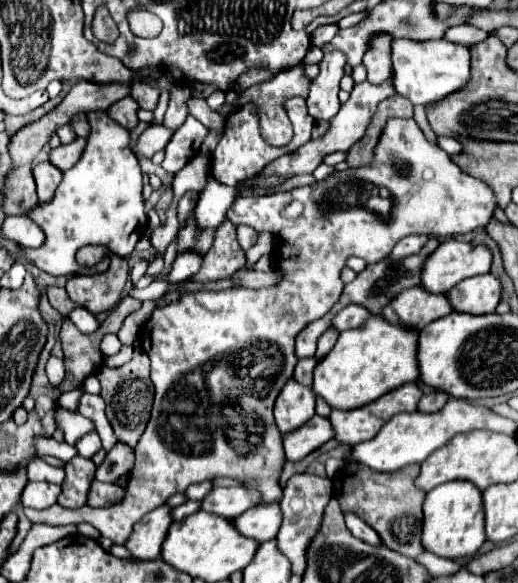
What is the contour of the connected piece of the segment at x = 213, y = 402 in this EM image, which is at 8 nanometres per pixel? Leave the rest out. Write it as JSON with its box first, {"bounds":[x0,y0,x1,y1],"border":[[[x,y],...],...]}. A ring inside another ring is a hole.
{"bounds":[24,118,498,544],"border":[[[392,118],[388,120],[380,144],[376,146],[376,156],[370,166],[364,168],[348,168],[344,172],[334,172],[322,182],[316,182],[312,186],[294,188],[292,192],[276,192],[276,194],[264,194],[264,196],[238,196],[236,204],[232,206],[232,212],[228,212],[228,220],[234,225],[248,225],[256,231],[270,232],[280,238],[280,254],[292,254],[286,258],[278,258],[278,270],[284,274],[284,280],[272,288],[260,288],[260,290],[248,290],[248,288],[236,288],[236,290],[224,290],[224,292],[196,292],[182,296],[176,304],[156,308],[148,324],[142,326],[140,338],[142,348],[152,358],[152,382],[156,388],[154,396],[154,408],[152,418],[134,448],[136,462],[130,470],[130,480],[124,498],[108,508],[78,508],[78,510],[66,510],[54,504],[52,508],[44,510],[32,510],[24,508],[24,514],[32,524],[82,524],[88,522],[104,538],[110,538],[114,544],[126,544],[126,540],[132,534],[132,526],[150,510],[164,504],[172,494],[186,492],[190,484],[198,484],[204,480],[228,476],[238,478],[248,488],[256,488],[262,494],[262,502],[280,500],[282,488],[278,484],[278,476],[284,466],[284,450],[282,450],[282,436],[276,432],[276,424],[272,420],[272,408],[274,400],[284,388],[284,384],[292,378],[294,366],[296,366],[296,354],[294,354],[294,340],[296,334],[312,320],[324,316],[340,298],[342,294],[342,280],[340,270],[346,264],[348,256],[361,257],[369,264],[375,264],[376,260],[386,258],[392,248],[410,234],[428,234],[436,238],[444,238],[450,234],[464,234],[472,232],[474,228],[484,228],[494,218],[494,210],[498,208],[498,200],[482,180],[472,178],[464,174],[450,156],[438,148],[436,144],[428,142],[418,124],[408,118]],[[374,194],[382,194],[384,200],[390,200],[390,214],[380,216],[370,206],[370,200]],[[254,346],[254,354],[244,354],[244,348]],[[236,354],[242,354],[242,372],[236,374],[232,358]],[[190,374],[196,374],[196,380],[190,378]],[[178,388],[194,388],[194,392],[178,392]],[[224,400],[236,400],[238,406],[248,414],[254,412],[262,418],[262,434],[248,434],[246,442],[240,446],[232,444],[226,432],[222,430],[222,414],[220,406]]]}

